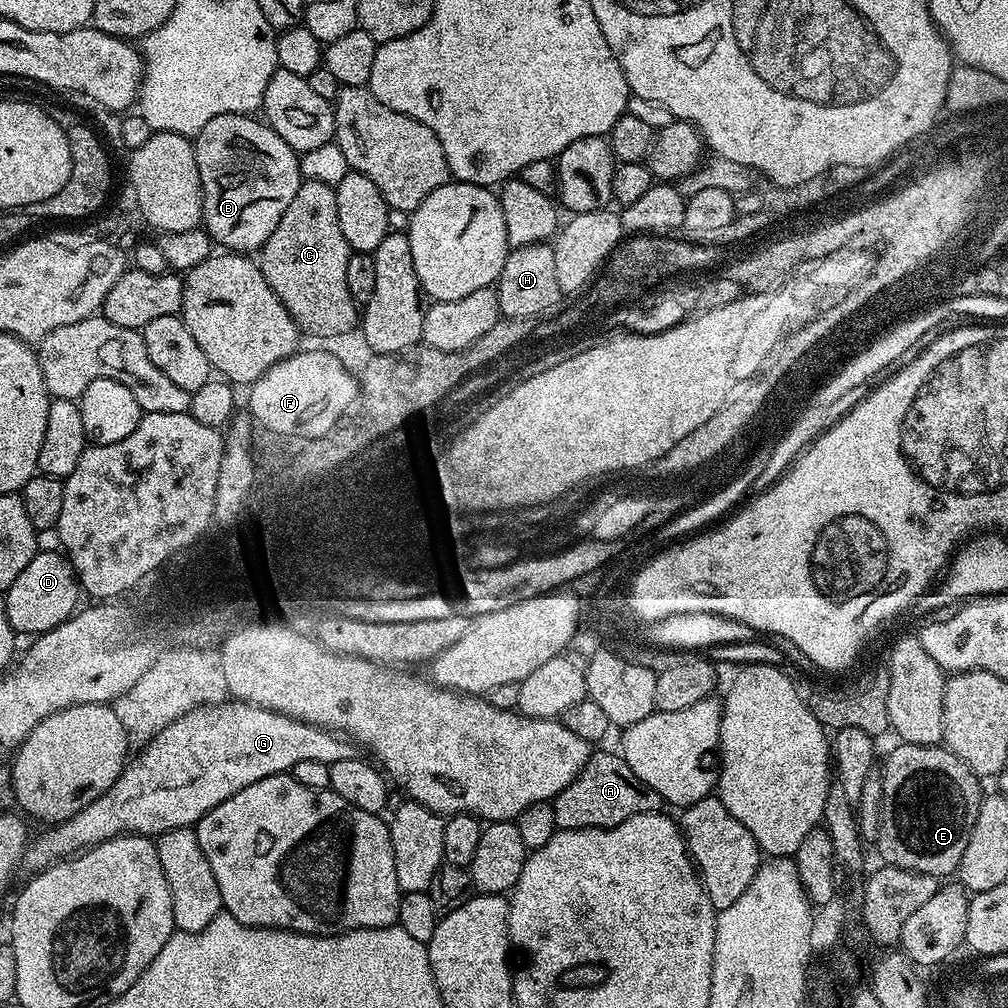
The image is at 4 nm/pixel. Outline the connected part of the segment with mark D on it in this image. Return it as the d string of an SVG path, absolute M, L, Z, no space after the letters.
M37 551L4 594L7 618L17 633L37 636L41 632L48 632L73 615L79 605L80 587L76 572L67 557L57 552Z

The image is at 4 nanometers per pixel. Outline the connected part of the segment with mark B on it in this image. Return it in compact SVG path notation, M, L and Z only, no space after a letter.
M218 114L218 118L210 118L210 122L206 122L206 126L202 126L202 130L194 138L198 174L202 178L202 190L204 191L204 219L202 227L211 237L213 245L219 246L229 253L252 254L263 248L266 238L270 238L270 234L274 234L274 226L278 226L278 218L282 218L282 214L286 214L286 206L290 206L294 194L298 194L298 186L302 183L300 156L298 153L290 145L287 145L267 122L259 120L259 124L255 120L256 118L252 114L247 116L243 116L242 114Z

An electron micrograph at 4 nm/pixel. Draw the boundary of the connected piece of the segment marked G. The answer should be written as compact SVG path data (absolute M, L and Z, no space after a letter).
M227 699L223 703L192 709L182 714L140 750L140 757L136 761L133 759L125 767L114 786L110 786L110 790L78 810L78 814L74 814L69 820L53 823L49 832L42 833L37 840L35 837L29 843L22 861L23 867L29 868L29 873L35 874L51 866L53 862L71 858L93 848L95 844L112 840L121 834L155 838L166 830L192 828L207 812L226 802L226 798L238 794L238 790L254 786L254 782L262 782L262 778L270 778L280 772L291 773L298 762L322 762L330 765L343 760L355 760L358 756L356 741L343 734L238 699Z

